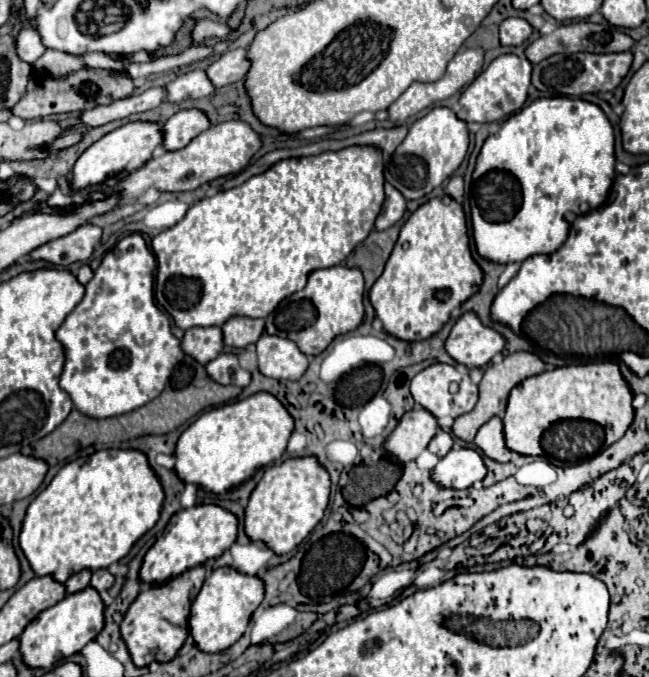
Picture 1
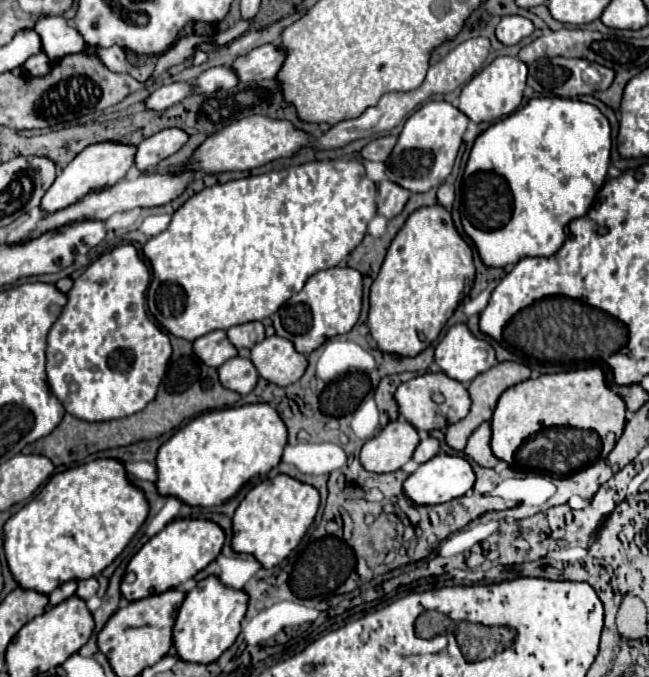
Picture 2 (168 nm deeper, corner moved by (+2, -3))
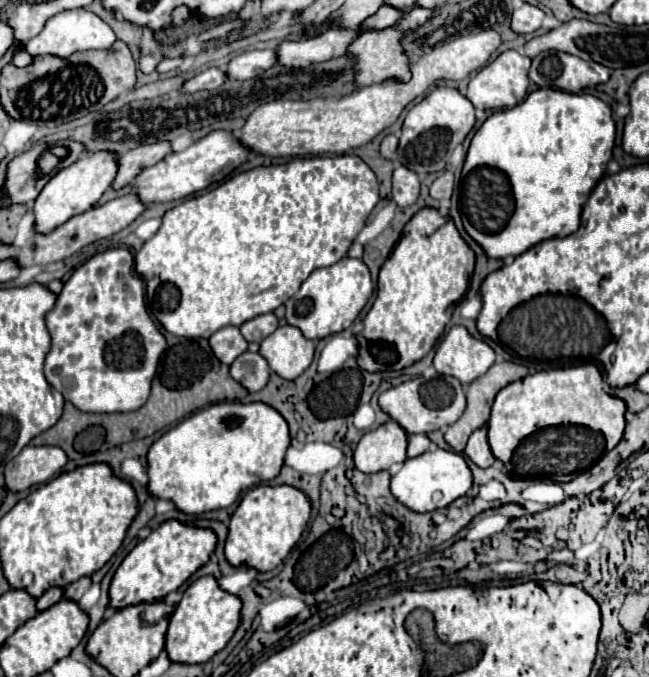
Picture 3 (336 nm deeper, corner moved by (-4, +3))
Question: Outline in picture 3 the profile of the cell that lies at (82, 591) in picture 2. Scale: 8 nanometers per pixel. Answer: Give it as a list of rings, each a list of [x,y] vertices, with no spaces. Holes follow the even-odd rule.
[[[82,577],[74,583],[70,583],[66,589],[64,589],[64,599],[70,599],[70,601],[80,601],[80,597],[84,595],[84,591],[92,585],[90,577]]]

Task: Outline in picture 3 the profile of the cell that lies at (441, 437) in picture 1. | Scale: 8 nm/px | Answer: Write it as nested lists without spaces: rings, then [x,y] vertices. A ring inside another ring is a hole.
[[[420,433],[420,435],[408,435],[408,451],[406,451],[406,455],[408,457],[418,457],[420,453],[428,451],[430,445],[432,443],[430,443],[430,439],[424,433]]]

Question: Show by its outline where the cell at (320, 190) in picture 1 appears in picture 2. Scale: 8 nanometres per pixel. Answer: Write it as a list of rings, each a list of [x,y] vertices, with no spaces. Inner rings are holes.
[[[354,158],[312,161],[206,187],[172,215],[166,231],[148,239],[142,247],[144,257],[152,263],[148,309],[166,331],[186,341],[216,329],[262,321],[298,293],[308,277],[336,267],[348,257],[362,243],[374,215],[376,185],[366,177],[364,165]]]

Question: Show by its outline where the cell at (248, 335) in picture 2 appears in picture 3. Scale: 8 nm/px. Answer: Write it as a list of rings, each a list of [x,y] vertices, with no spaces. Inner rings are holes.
[[[266,313],[266,315],[260,315],[260,317],[254,317],[250,321],[246,321],[240,331],[244,335],[246,341],[256,341],[260,343],[262,339],[266,339],[270,333],[274,333],[278,327],[278,319],[274,313]]]

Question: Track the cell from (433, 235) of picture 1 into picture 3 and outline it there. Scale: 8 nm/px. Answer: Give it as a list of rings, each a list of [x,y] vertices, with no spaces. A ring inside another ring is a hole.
[[[424,207],[420,209],[406,225],[402,231],[400,241],[396,243],[394,251],[390,253],[388,261],[382,265],[380,269],[380,277],[378,277],[378,295],[376,301],[372,305],[372,309],[366,313],[366,317],[362,319],[362,333],[364,337],[358,337],[358,341],[364,341],[364,345],[360,345],[357,355],[357,363],[363,370],[369,372],[379,372],[385,370],[400,371],[404,367],[410,367],[412,363],[420,361],[438,341],[438,337],[444,333],[450,317],[452,317],[452,305],[456,305],[462,295],[468,289],[468,281],[472,277],[474,271],[474,253],[472,249],[466,245],[466,241],[460,237],[454,221],[450,217],[442,217],[436,209],[432,207]],[[384,341],[384,343],[392,343],[400,355],[398,363],[394,365],[385,365],[378,363],[370,352],[370,343]]]

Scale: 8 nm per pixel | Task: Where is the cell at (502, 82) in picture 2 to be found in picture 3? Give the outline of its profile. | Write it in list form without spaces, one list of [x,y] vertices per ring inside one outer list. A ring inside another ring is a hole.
[[[504,51],[490,65],[480,69],[476,77],[470,79],[466,97],[472,101],[476,109],[516,107],[528,93],[528,83],[530,83],[528,69],[530,69],[530,57],[522,57],[518,51]]]

